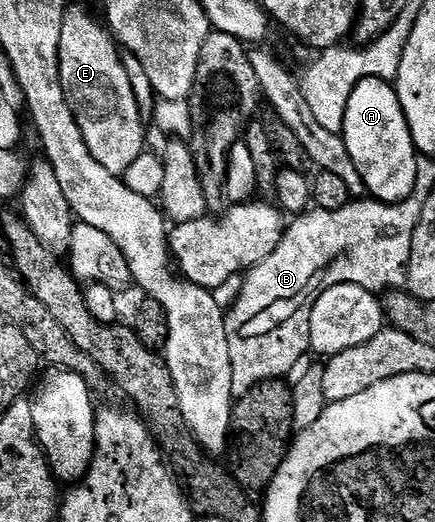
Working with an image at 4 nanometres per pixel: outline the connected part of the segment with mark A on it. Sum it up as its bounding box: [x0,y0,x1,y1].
[341,78,419,204]

